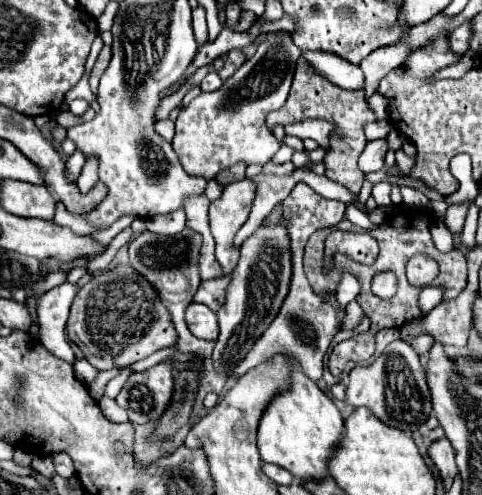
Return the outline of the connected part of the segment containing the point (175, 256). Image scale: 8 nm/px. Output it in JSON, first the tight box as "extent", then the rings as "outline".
{"extent":[130,227,216,357],"outline":[[[188,227],[174,237],[156,237],[146,231],[146,233],[138,235],[136,239],[132,239],[132,243],[130,243],[130,265],[134,267],[134,271],[138,269],[150,281],[154,291],[158,291],[162,305],[168,309],[172,323],[178,331],[178,341],[176,341],[174,349],[180,353],[196,353],[202,357],[210,357],[216,343],[194,337],[184,321],[184,309],[188,303],[192,303],[194,291],[198,289],[198,285],[202,281],[198,275],[200,247],[202,247],[202,235],[198,235],[196,231],[190,231]]]}

